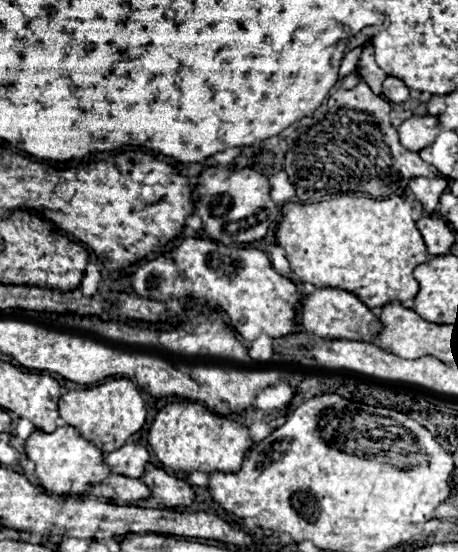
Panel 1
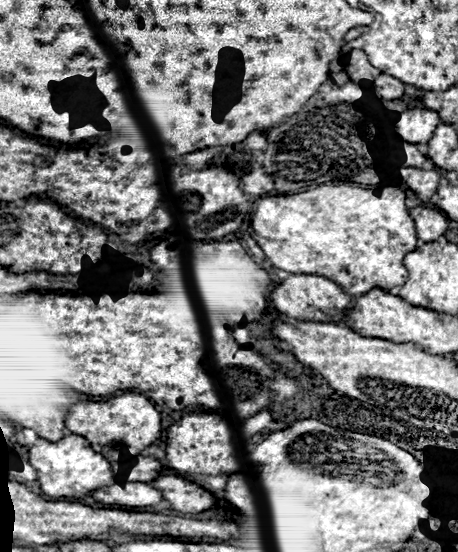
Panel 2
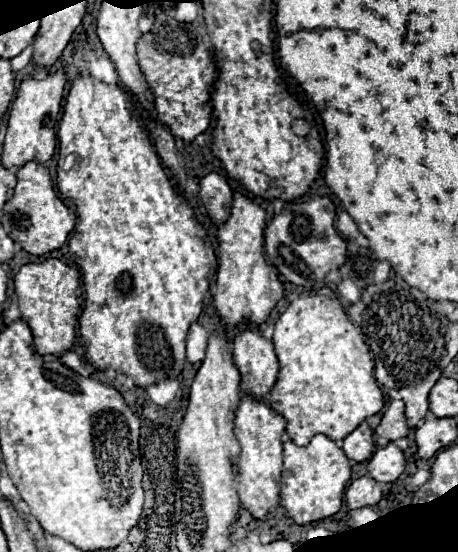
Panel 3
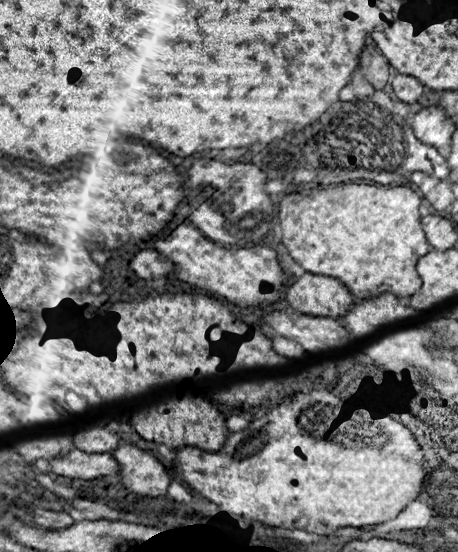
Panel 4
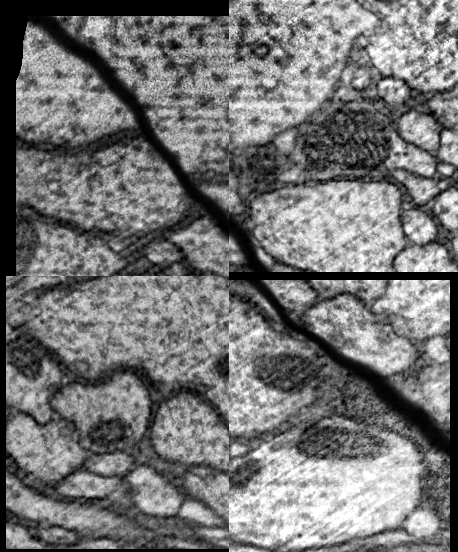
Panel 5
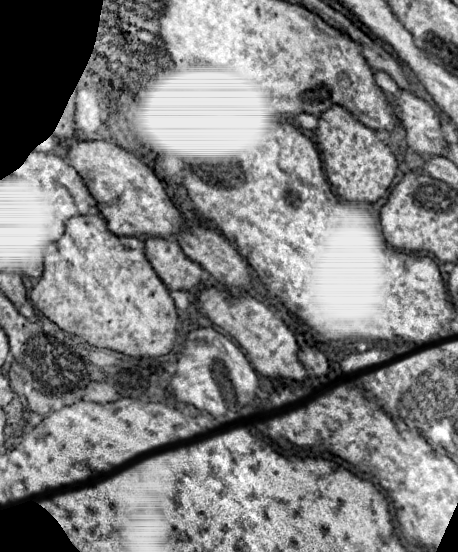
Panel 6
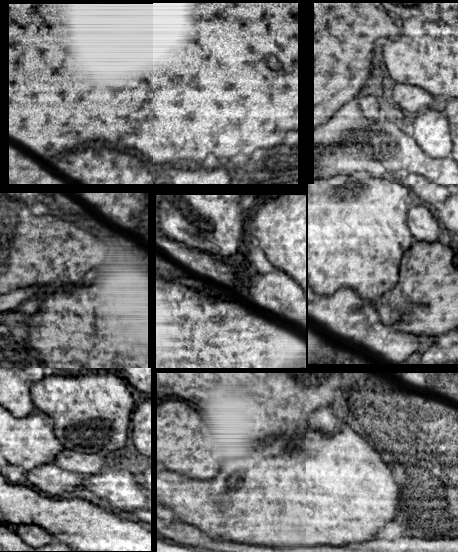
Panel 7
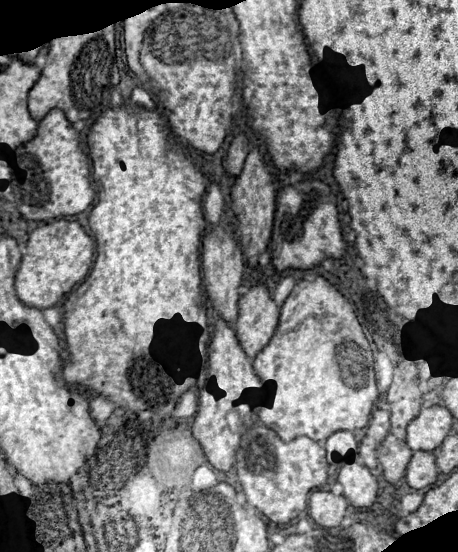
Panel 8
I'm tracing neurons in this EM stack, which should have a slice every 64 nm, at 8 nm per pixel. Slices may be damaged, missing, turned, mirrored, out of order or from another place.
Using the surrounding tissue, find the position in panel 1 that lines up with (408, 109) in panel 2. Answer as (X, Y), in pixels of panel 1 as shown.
(415, 114)

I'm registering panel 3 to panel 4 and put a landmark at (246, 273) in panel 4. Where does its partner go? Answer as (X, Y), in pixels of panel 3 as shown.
(247, 277)

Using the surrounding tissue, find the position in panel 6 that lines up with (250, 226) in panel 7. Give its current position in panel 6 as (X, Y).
(180, 346)

